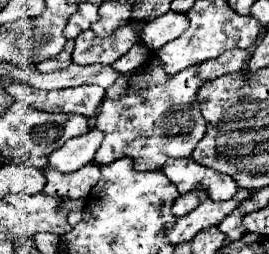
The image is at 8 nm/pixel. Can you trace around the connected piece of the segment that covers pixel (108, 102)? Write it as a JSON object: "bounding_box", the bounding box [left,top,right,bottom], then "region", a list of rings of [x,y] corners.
{"bounding_box":[95,50,251,170],"region":[[[227,50],[221,56],[213,58],[213,60],[205,60],[201,64],[193,64],[191,68],[185,68],[173,76],[167,76],[163,62],[159,62],[157,56],[149,56],[149,60],[145,64],[141,64],[139,68],[135,68],[129,76],[121,74],[109,88],[103,100],[103,108],[97,116],[95,126],[99,130],[105,132],[105,138],[101,142],[101,148],[95,154],[95,164],[109,164],[111,160],[129,156],[135,162],[135,170],[161,170],[163,164],[169,158],[183,158],[183,156],[191,156],[191,152],[195,150],[197,142],[205,136],[205,118],[201,114],[199,102],[197,102],[197,90],[223,74],[231,74],[243,68],[243,64],[249,60],[251,52],[249,50]]]}

